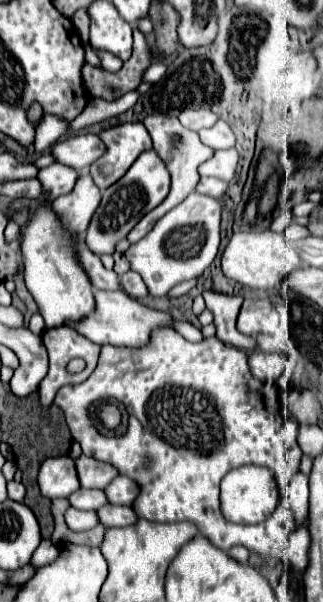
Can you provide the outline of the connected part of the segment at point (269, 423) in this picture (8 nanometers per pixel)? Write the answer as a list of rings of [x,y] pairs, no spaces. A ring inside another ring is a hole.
[[[155,330],[153,332],[153,338],[151,338],[151,344],[147,344],[147,348],[141,348],[141,350],[127,350],[127,348],[115,348],[115,346],[101,346],[101,356],[99,356],[99,364],[97,368],[93,370],[93,374],[83,382],[83,384],[77,384],[77,386],[63,386],[57,396],[55,396],[55,404],[65,412],[65,418],[67,418],[67,426],[69,426],[69,432],[73,436],[75,442],[79,442],[81,450],[85,456],[91,456],[91,458],[97,458],[97,460],[103,460],[107,464],[113,464],[119,474],[125,474],[129,478],[133,478],[139,486],[141,486],[141,494],[137,496],[133,508],[135,512],[139,512],[141,518],[147,518],[147,520],[155,520],[155,522],[183,522],[183,520],[191,520],[199,526],[199,532],[217,548],[221,548],[223,552],[227,552],[229,548],[233,546],[245,546],[247,550],[259,554],[267,568],[283,568],[283,576],[285,576],[285,548],[287,548],[287,540],[295,528],[295,520],[293,520],[293,510],[289,506],[289,498],[285,494],[293,474],[299,471],[299,466],[302,458],[302,451],[297,443],[297,435],[299,430],[299,422],[293,414],[289,414],[283,406],[281,406],[278,400],[278,390],[274,389],[276,382],[263,382],[257,380],[251,370],[249,370],[249,364],[247,364],[247,352],[241,350],[241,348],[235,348],[235,346],[227,346],[223,344],[221,340],[217,338],[205,338],[203,342],[189,342],[185,340],[179,332],[175,330]],[[105,400],[117,400],[121,402],[127,412],[129,412],[129,428],[127,432],[121,436],[121,438],[105,438],[101,436],[99,432],[87,432],[89,430],[89,408],[99,404],[99,402],[105,402]],[[245,464],[259,464],[259,466],[265,466],[272,471],[273,476],[277,478],[277,484],[279,484],[279,504],[275,508],[275,512],[265,520],[265,522],[259,522],[259,524],[253,524],[253,526],[245,526],[245,524],[229,524],[225,526],[221,514],[219,514],[219,482],[221,478],[239,468],[239,466],[245,466]]]

